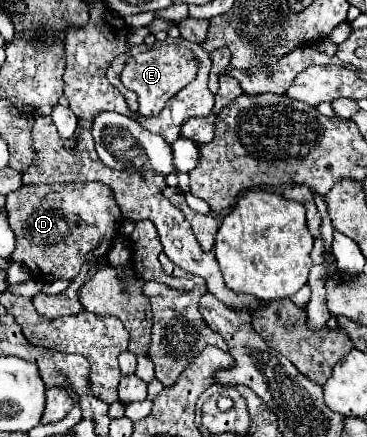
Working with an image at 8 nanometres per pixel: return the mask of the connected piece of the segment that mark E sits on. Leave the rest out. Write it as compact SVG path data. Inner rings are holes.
M162 44L132 56L122 70L122 84L138 94L138 104L140 104L138 114L148 118L148 116L157 116L178 90L182 90L190 80L194 80L196 70L198 62L194 62L192 50L180 44Z

